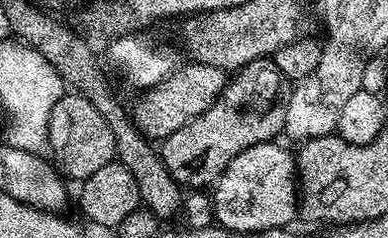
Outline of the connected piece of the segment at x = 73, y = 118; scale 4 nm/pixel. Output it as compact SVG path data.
M66 93L52 108L46 136L48 148L53 151L54 168L73 183L85 181L116 158L116 139L109 123L78 93Z

